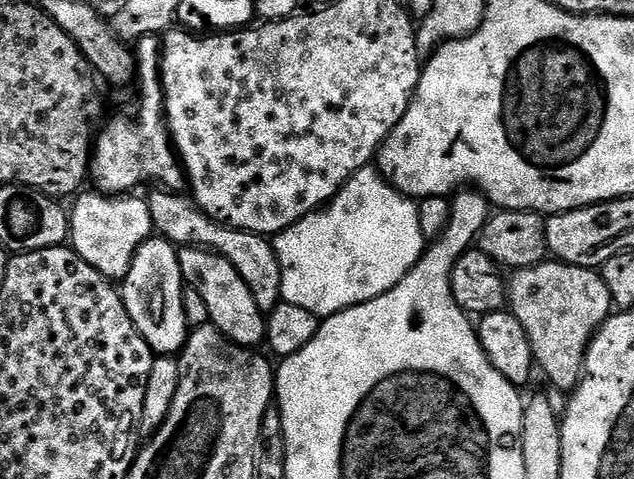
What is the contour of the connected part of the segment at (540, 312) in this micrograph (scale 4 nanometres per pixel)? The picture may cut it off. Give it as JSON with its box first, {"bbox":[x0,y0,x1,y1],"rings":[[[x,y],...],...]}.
{"bbox":[507,260,613,390],"rings":[[[544,260],[537,266],[516,270],[507,283],[510,313],[521,320],[529,336],[535,365],[559,390],[576,390],[583,378],[583,362],[595,333],[613,313],[609,288],[602,273],[590,266],[571,266],[558,260]]]}

